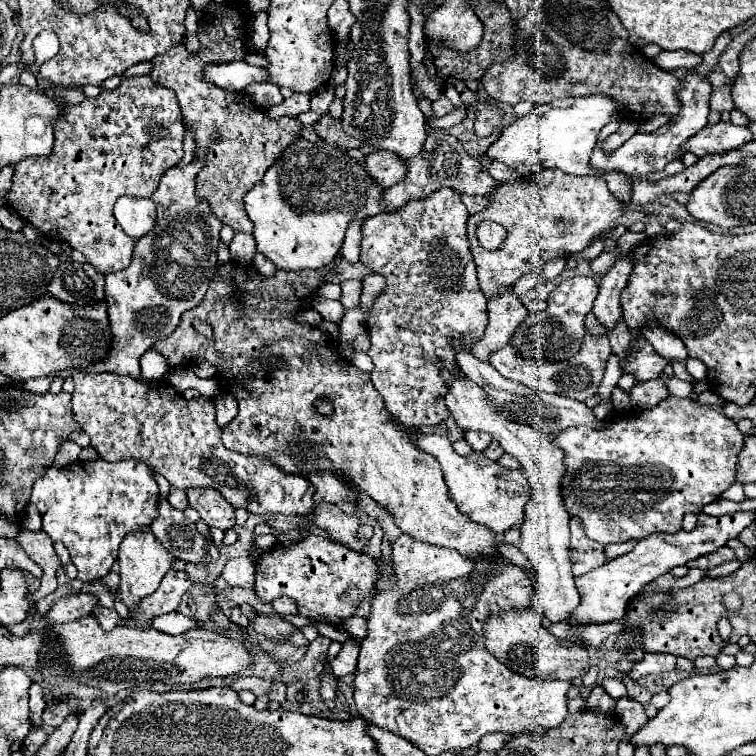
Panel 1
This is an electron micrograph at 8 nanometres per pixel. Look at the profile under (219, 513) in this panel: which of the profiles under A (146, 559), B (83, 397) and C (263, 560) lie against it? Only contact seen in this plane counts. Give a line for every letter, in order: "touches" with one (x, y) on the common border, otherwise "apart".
A: apart
B: touches (217, 491)
C: apart

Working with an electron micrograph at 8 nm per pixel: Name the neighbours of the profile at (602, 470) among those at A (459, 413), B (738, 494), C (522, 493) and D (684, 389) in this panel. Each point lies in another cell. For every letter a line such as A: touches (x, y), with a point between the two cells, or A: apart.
A: touches (562, 477)
B: touches (725, 490)
C: apart
D: touches (680, 397)

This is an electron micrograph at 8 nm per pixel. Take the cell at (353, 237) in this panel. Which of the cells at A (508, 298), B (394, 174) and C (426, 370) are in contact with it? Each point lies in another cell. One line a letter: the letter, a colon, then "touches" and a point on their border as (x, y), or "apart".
A: apart
B: apart
C: touches (360, 242)

